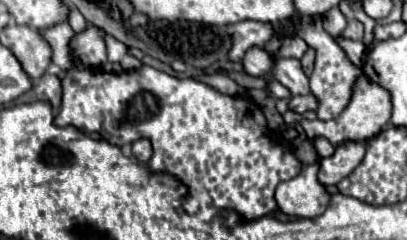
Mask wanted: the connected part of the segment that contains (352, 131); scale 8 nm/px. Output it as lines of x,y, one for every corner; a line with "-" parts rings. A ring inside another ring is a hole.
361,75
361,77
357,79
357,83
355,83
351,103
343,109
343,113
341,113
339,117
335,117
335,119
331,119
331,121
319,121
319,119
307,121
307,119
303,119
303,121
301,121
301,127
303,127
303,131
305,131
305,135
307,135
309,139
321,135
321,137
329,139
333,147
339,147
339,143
367,141
367,139
375,137
375,135
387,125
389,117
391,117
391,97
389,97
389,93
387,93
383,87
371,83
367,77

